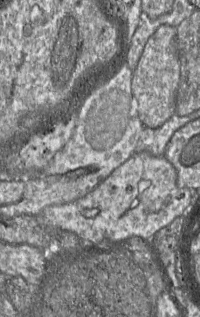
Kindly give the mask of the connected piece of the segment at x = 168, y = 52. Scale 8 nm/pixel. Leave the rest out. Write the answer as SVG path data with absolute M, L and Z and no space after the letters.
M162 25L146 42L131 80L138 117L145 127L158 128L175 114L179 80L180 62L176 47L176 28Z

